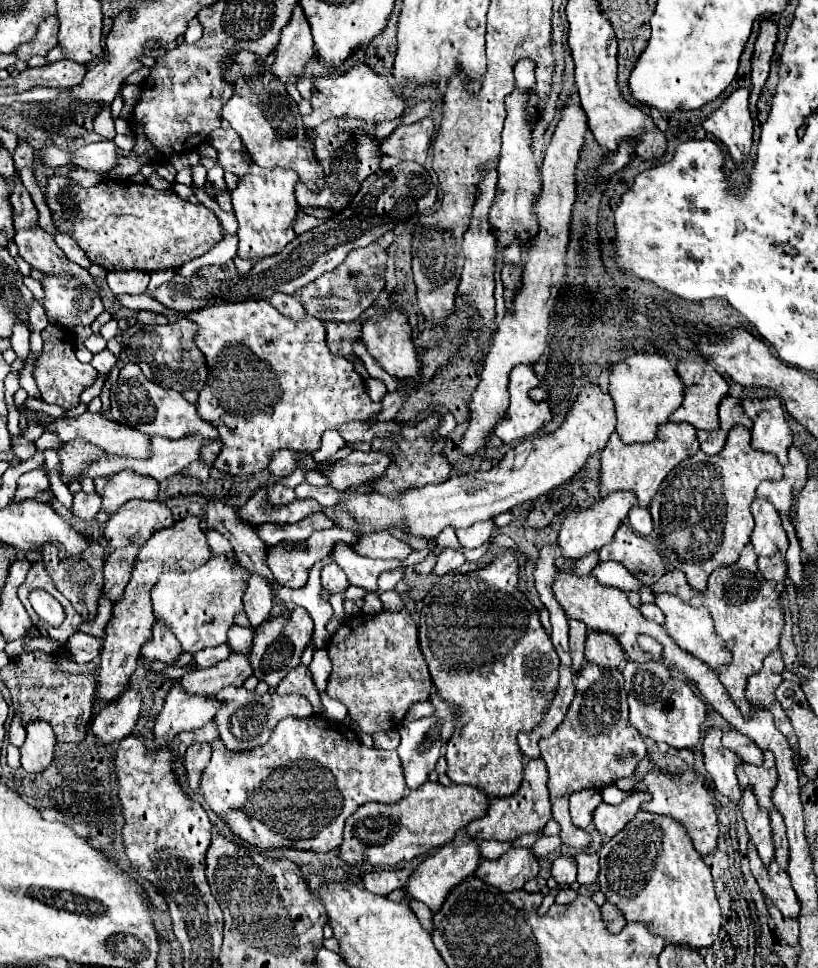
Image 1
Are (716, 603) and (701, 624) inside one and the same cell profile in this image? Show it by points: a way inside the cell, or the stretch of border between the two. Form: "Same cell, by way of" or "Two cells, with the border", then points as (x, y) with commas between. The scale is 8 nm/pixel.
Two cells, with the border (655, 595), (670, 593), (674, 596), (679, 596), (690, 606), (706, 607), (710, 610), (716, 634), (731, 650), (730, 665), (719, 669), (718, 673)

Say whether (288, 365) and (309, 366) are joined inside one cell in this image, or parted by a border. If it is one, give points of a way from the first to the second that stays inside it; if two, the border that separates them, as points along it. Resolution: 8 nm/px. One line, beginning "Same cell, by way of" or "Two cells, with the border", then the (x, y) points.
Same cell, by way of (299, 362)

